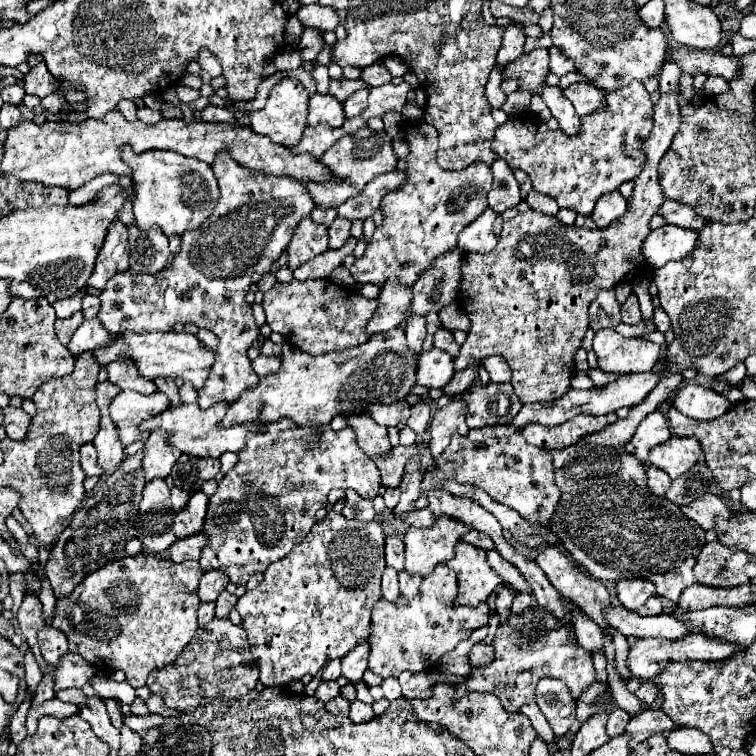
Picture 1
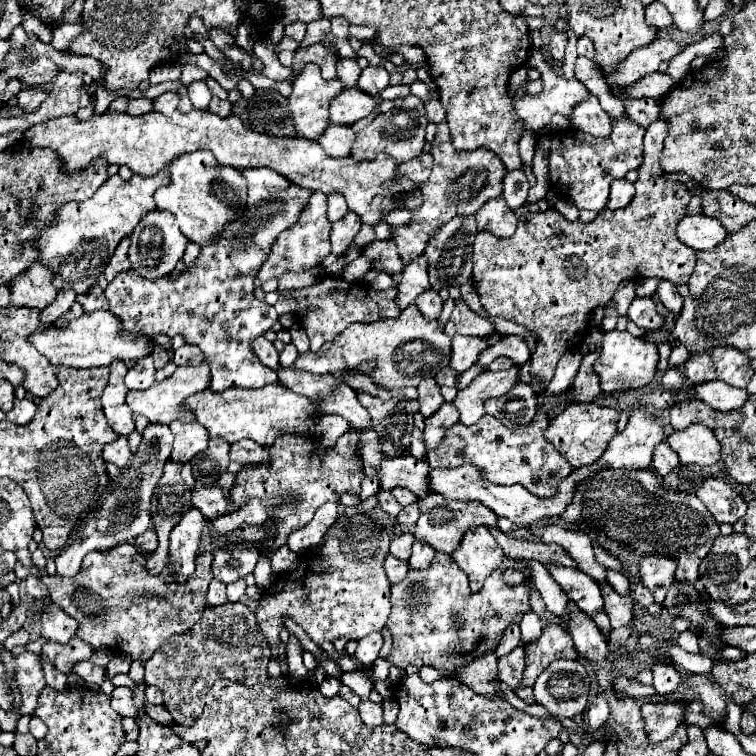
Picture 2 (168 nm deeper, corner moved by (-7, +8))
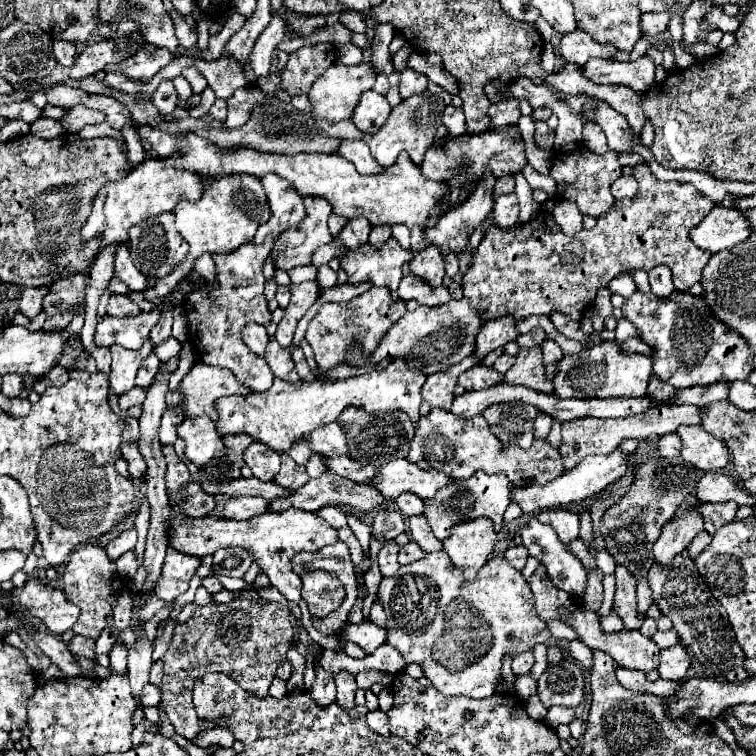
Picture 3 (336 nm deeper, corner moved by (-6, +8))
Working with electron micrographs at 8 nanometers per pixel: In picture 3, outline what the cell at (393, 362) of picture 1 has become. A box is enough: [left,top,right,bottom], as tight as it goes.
[344,298,482,376]

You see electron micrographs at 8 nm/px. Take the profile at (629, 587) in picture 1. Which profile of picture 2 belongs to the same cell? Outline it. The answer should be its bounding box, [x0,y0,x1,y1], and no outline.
[639,554,677,604]

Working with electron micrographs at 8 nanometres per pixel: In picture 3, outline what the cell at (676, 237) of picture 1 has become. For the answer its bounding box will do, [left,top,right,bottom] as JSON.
[690,206,750,252]

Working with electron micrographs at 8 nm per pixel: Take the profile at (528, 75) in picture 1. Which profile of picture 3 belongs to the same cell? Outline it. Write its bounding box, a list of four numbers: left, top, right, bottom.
[558,30,616,66]

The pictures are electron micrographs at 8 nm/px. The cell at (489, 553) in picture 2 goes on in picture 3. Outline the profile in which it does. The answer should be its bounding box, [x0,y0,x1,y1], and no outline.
[444,520,496,582]

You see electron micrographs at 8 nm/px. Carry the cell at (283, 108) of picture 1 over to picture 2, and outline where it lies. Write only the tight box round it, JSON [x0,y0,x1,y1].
[289,64,345,140]

